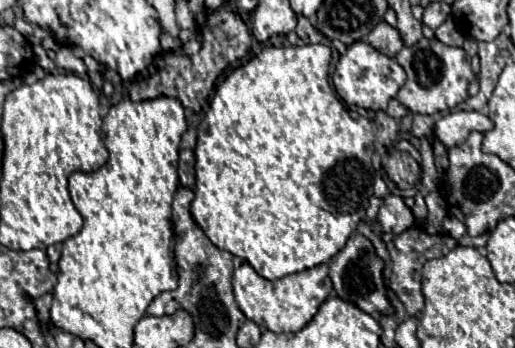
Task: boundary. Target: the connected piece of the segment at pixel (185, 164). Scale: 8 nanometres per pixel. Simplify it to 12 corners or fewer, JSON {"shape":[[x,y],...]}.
{"shape":[[190,149],[180,153],[178,161],[180,185],[194,187],[196,181],[194,153]]}

